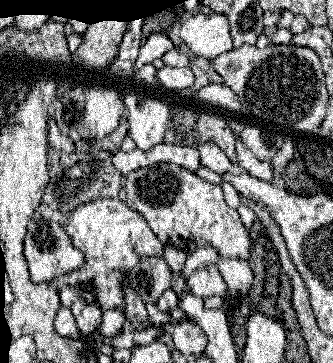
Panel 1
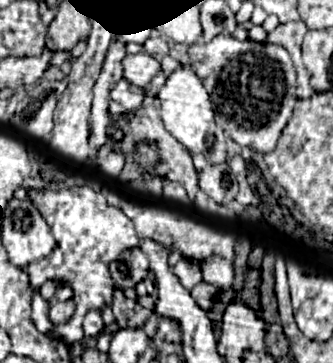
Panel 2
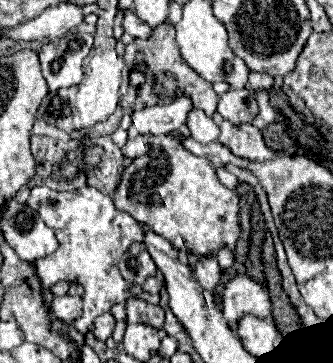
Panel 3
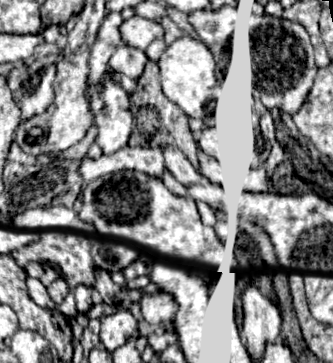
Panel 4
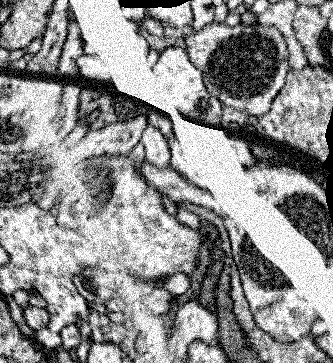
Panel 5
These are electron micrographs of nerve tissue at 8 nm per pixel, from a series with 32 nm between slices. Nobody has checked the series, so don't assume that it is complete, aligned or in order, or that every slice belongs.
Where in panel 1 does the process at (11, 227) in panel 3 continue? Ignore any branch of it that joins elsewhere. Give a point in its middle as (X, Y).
(49, 253)

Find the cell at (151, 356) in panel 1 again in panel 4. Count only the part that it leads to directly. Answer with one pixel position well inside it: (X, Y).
(116, 331)

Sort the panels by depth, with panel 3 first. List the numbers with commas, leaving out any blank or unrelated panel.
3, 5, 2, 4, 1

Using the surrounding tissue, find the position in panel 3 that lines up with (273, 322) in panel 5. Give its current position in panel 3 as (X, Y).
(315, 297)

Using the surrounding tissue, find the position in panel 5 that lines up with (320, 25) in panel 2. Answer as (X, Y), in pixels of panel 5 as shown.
(311, 2)

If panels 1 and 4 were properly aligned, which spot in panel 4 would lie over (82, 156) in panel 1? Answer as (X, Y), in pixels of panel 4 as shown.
(41, 169)

